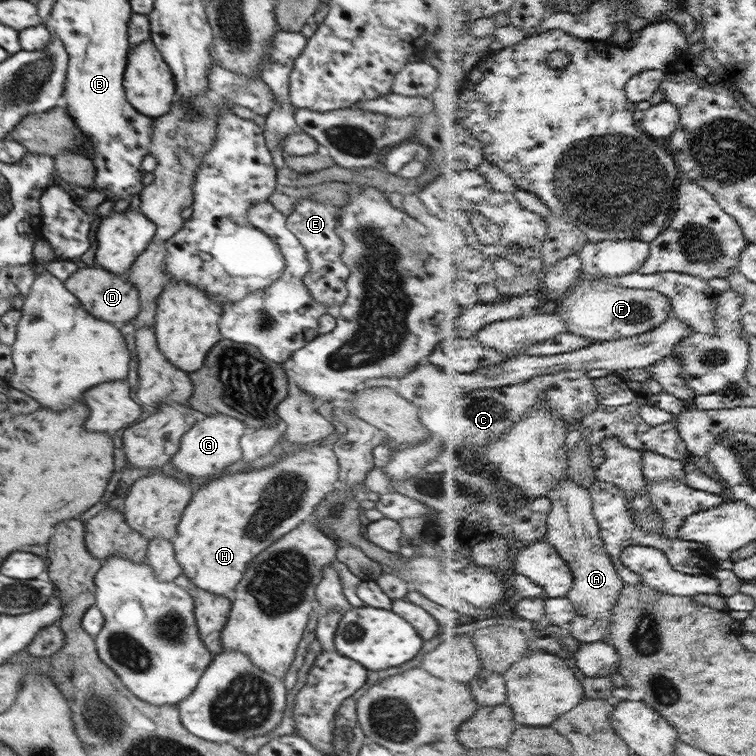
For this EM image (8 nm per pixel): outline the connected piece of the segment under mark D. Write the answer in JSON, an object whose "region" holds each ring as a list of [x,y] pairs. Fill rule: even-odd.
{"region":[[[83,266],[71,274],[64,282],[64,286],[80,300],[82,308],[90,314],[90,317],[98,318],[114,325],[123,325],[133,322],[140,313],[140,300],[138,290],[130,284],[127,275],[110,274],[104,268]]]}

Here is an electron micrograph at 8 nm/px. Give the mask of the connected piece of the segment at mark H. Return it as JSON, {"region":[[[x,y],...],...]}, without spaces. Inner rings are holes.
{"region":[[[314,443],[302,446],[300,451],[295,450],[293,454],[284,454],[282,460],[272,467],[235,472],[210,480],[210,484],[206,486],[200,486],[184,509],[177,526],[178,534],[172,540],[182,573],[186,574],[186,578],[194,586],[210,594],[228,598],[232,602],[236,596],[236,584],[246,574],[248,562],[278,538],[294,530],[298,524],[310,519],[315,506],[320,504],[329,492],[334,491],[340,468],[331,445]]]}

